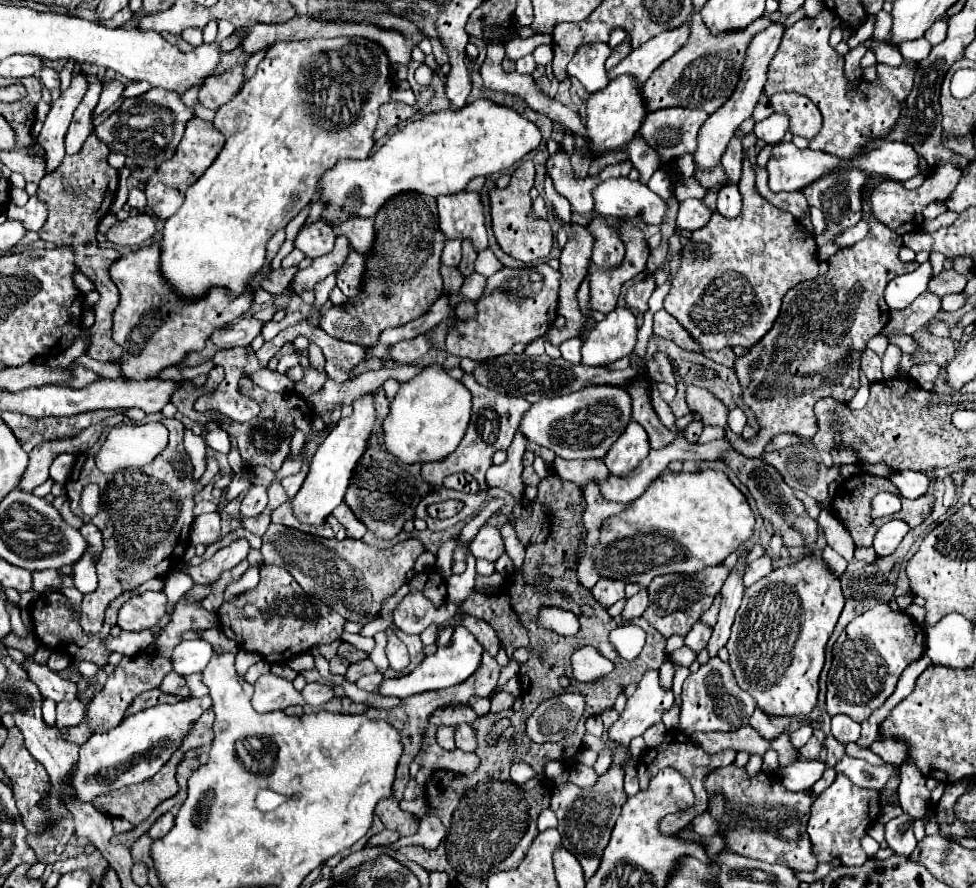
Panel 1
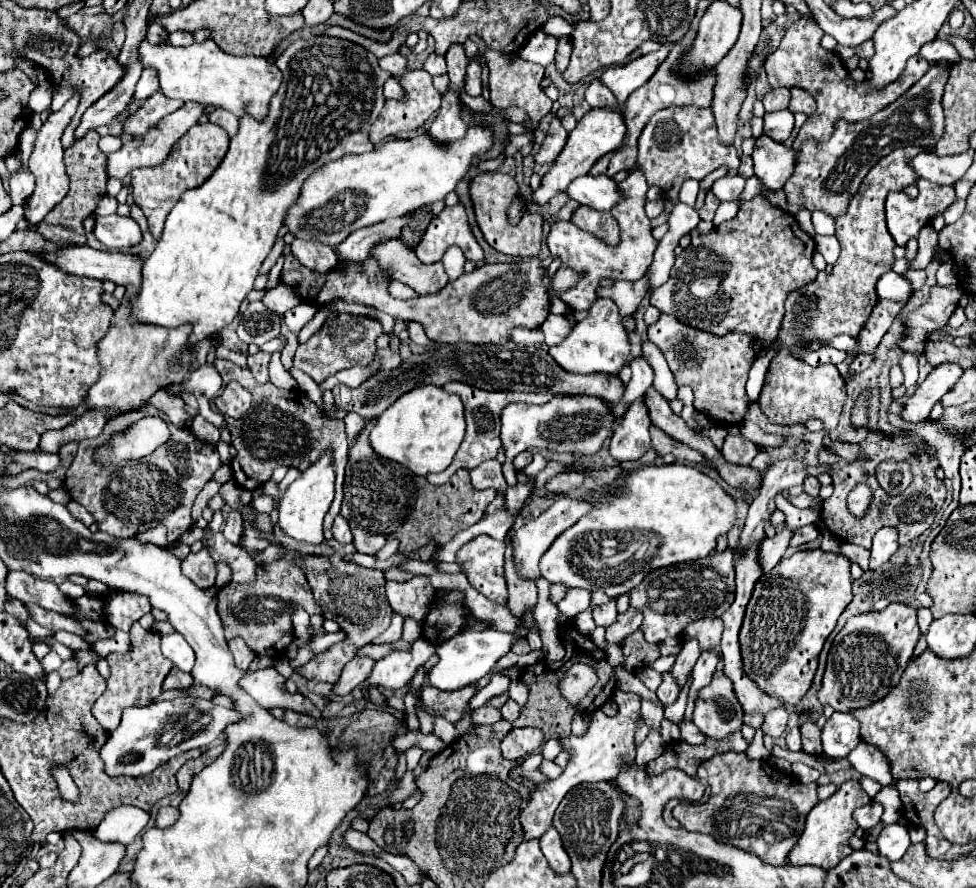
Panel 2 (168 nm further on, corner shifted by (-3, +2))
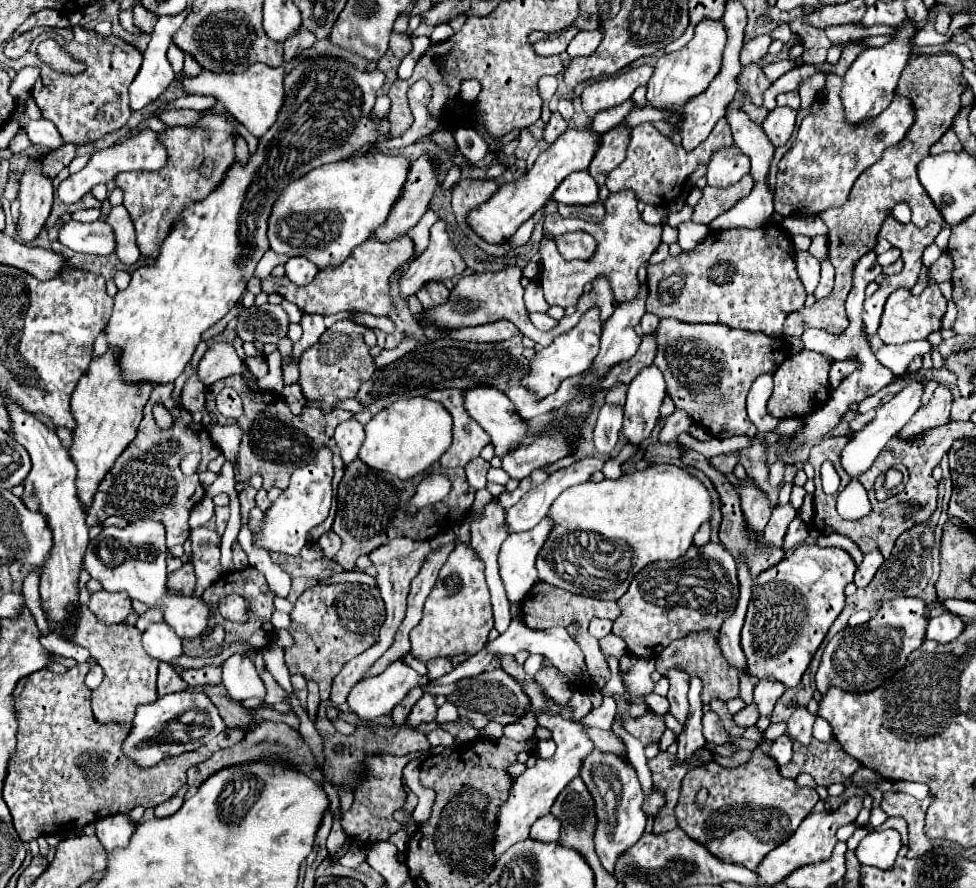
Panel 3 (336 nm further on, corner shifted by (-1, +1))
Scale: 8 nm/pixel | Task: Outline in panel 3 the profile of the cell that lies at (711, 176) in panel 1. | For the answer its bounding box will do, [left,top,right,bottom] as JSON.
[607,118,731,206]

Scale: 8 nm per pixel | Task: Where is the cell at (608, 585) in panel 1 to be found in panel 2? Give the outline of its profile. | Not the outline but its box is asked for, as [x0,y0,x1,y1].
[593,599,617,625]

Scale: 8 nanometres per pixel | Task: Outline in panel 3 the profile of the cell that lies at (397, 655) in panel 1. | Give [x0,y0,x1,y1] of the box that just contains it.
[347,662,427,722]

